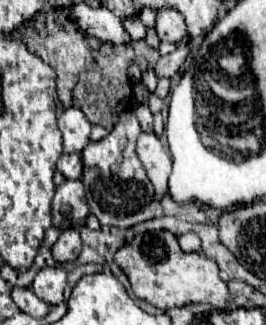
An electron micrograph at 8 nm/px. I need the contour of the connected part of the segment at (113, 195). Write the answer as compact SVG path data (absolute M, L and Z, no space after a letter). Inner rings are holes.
M124 111L108 137L88 143L82 151L82 183L86 187L86 201L90 205L90 213L94 213L102 225L128 229L154 217L154 189L150 179L144 177L144 167L136 155L138 135L140 125L134 111Z

